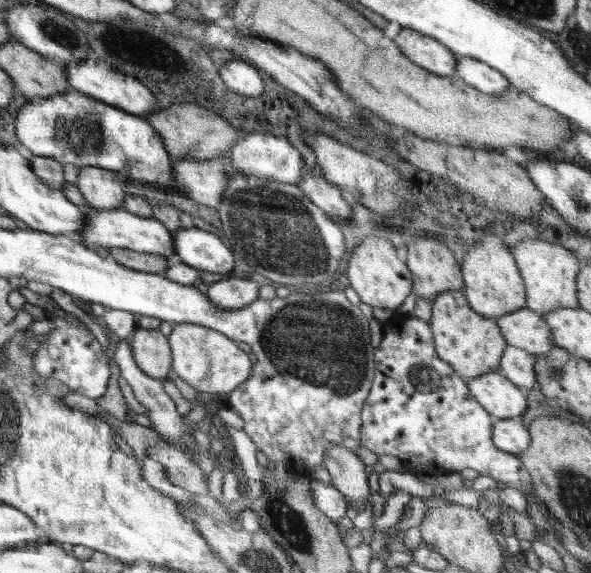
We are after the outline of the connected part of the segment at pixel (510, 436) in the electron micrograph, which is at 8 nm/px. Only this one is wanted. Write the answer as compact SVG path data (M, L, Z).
M519 418L495 420L492 441L499 450L513 455L519 455L531 444L528 428Z

